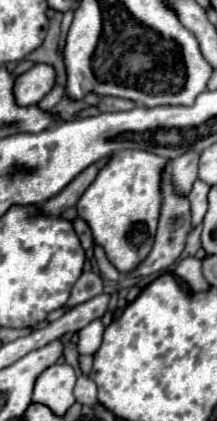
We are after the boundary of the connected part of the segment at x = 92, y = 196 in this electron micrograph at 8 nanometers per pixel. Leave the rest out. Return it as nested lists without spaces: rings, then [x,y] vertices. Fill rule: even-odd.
[[[119,151],[77,201],[79,217],[87,221],[95,243],[103,247],[109,263],[121,275],[135,273],[151,253],[161,209],[159,179],[165,165],[167,159],[147,151]]]

